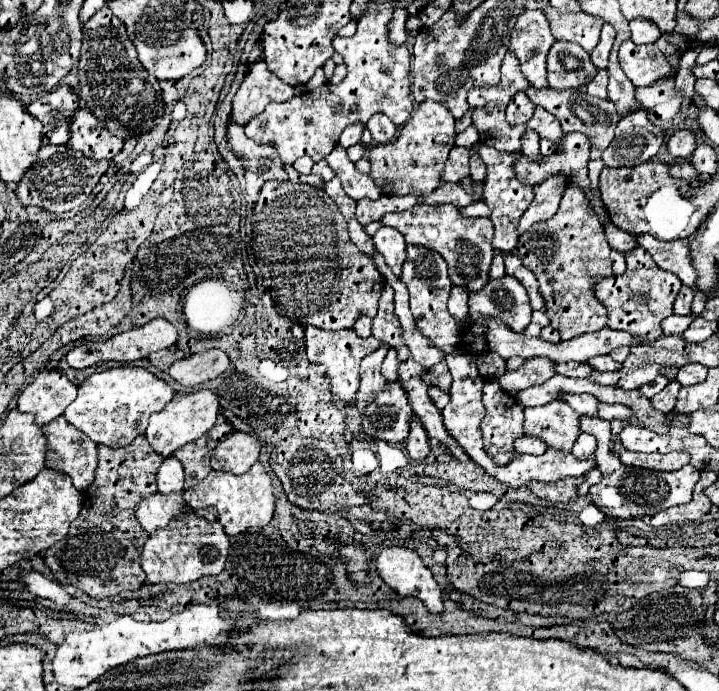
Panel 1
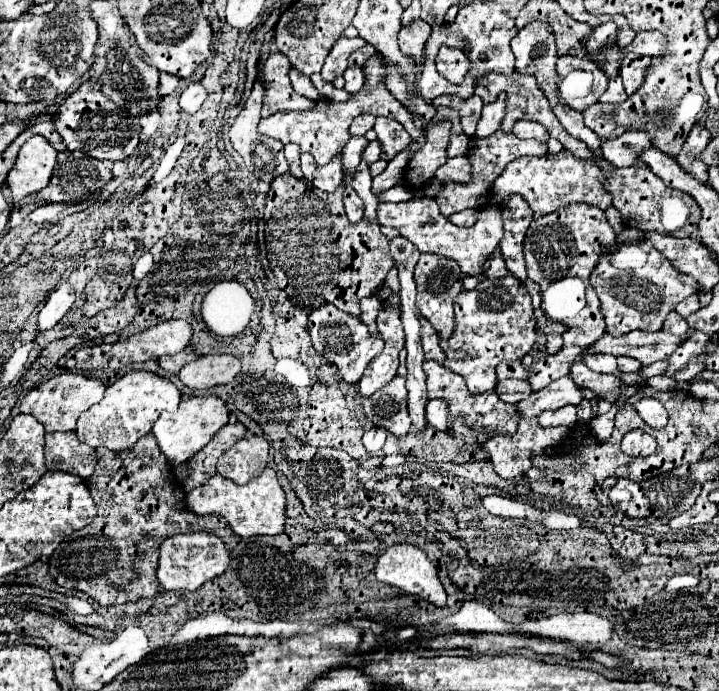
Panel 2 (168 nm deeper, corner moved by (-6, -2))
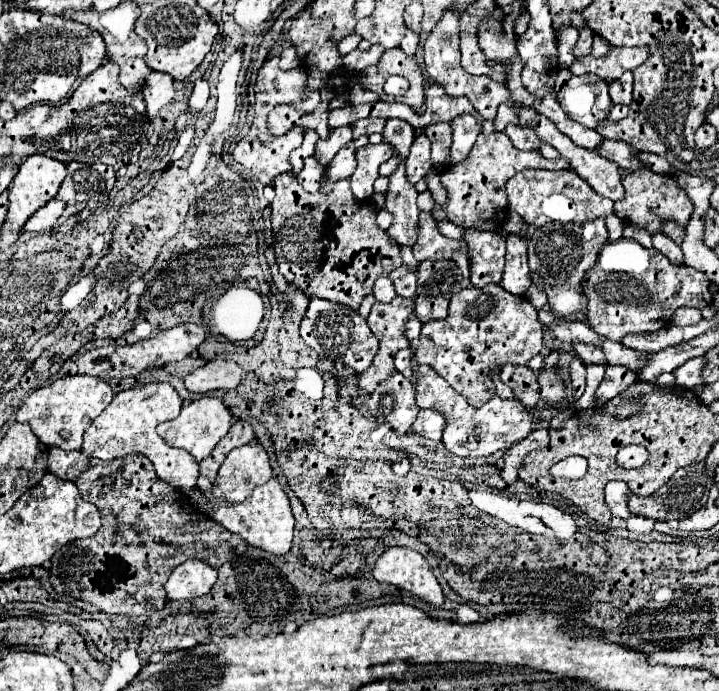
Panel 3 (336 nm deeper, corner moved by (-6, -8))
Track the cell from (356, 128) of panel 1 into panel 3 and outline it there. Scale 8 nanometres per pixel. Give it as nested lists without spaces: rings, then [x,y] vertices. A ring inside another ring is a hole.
[[[364,118],[364,120],[358,120],[358,122],[354,122],[354,138],[362,136],[362,134],[370,136],[374,132],[382,132],[384,124],[386,124],[384,118]]]

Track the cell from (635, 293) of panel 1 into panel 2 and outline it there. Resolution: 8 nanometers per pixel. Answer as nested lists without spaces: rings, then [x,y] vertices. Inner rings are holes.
[[[650,240],[626,242],[608,252],[594,274],[590,284],[600,298],[600,310],[606,320],[606,332],[612,336],[624,336],[632,330],[658,332],[662,322],[676,308],[678,302],[692,294],[698,294],[698,282],[682,272],[678,272],[654,246]]]

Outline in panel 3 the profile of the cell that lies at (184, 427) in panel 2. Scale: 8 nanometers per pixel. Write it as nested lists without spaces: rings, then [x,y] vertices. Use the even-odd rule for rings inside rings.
[[[206,396],[206,398],[194,400],[190,404],[184,404],[180,416],[176,416],[174,420],[158,424],[158,434],[166,444],[190,452],[200,462],[206,456],[210,456],[214,446],[228,434],[230,426],[232,426],[232,416],[230,416],[228,408],[222,404],[222,400],[214,398],[214,396]]]

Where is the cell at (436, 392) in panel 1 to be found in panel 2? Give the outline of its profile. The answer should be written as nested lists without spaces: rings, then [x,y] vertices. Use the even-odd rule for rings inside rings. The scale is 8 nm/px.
[[[430,400],[426,404],[426,420],[432,428],[436,430],[446,430],[448,428],[448,414],[446,414],[446,402],[438,402],[438,400]]]

